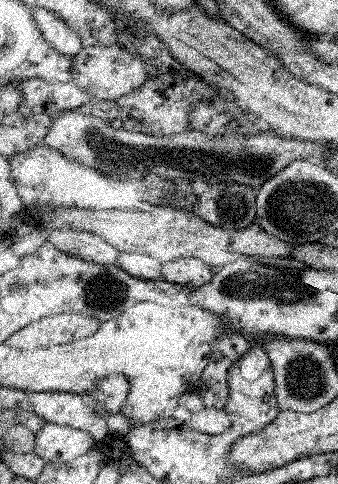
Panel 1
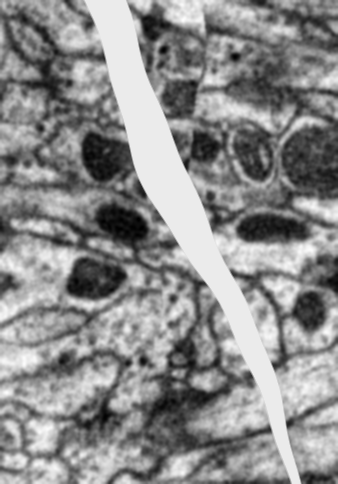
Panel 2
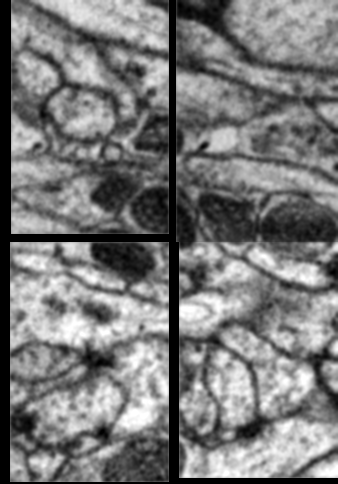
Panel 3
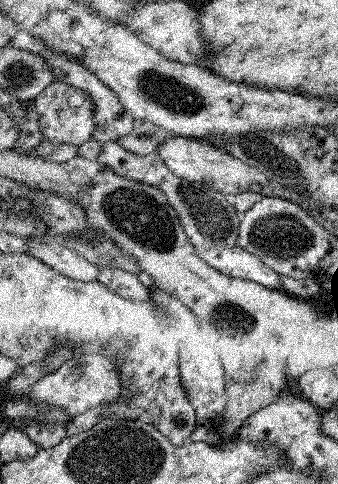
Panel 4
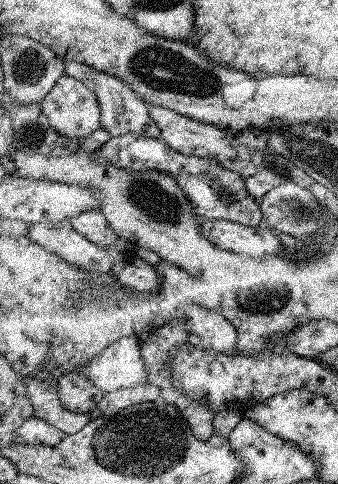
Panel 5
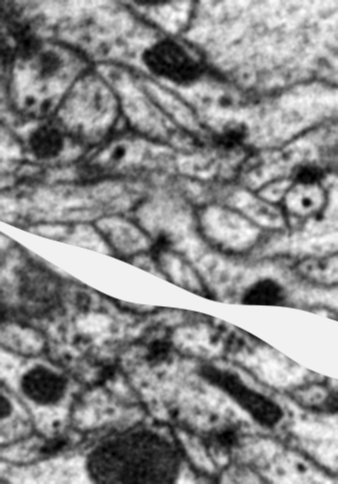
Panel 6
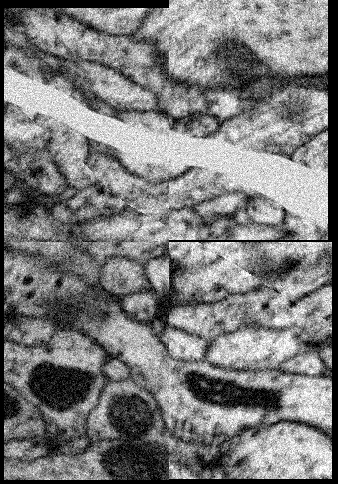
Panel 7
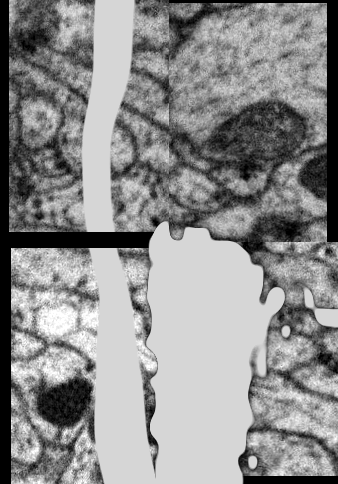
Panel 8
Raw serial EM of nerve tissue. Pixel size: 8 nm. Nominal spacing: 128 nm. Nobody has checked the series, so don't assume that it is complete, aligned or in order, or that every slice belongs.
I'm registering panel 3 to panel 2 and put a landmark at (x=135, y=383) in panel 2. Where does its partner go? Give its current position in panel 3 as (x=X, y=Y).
(x=137, y=418)

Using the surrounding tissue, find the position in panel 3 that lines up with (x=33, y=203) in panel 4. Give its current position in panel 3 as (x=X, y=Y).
(x=51, y=213)

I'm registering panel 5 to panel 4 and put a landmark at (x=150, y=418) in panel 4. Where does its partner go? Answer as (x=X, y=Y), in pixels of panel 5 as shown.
(x=175, y=398)

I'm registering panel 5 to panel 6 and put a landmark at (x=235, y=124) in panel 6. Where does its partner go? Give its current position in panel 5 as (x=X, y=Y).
(x=215, y=125)

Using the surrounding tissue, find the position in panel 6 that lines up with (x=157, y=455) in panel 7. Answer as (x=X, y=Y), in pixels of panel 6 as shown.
(x=151, y=449)

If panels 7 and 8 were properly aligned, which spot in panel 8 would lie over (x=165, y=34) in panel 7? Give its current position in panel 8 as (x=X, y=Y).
(x=203, y=80)

